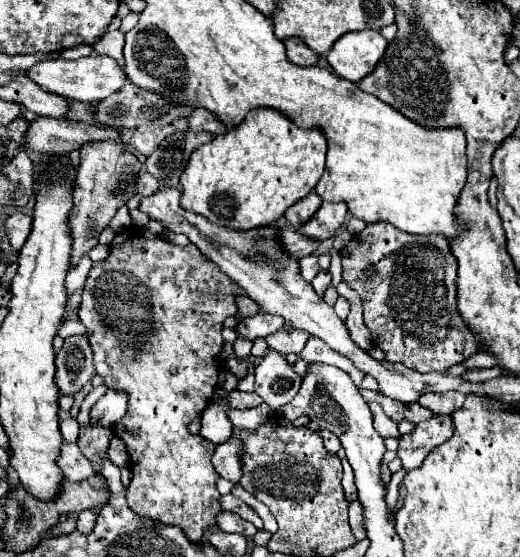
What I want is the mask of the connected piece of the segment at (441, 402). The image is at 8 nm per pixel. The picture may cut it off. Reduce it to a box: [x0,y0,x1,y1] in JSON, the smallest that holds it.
[419,392,465,414]

